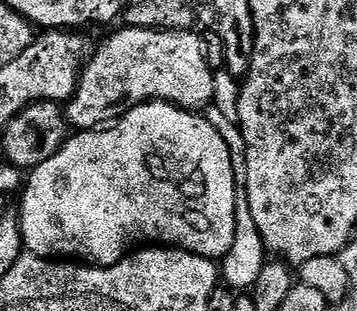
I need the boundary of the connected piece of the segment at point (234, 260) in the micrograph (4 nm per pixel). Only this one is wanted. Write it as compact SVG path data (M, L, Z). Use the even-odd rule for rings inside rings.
M226 70L217 71L215 76L214 104L209 105L205 109L204 114L208 117L211 125L222 134L222 138L226 142L234 162L236 229L234 230L234 246L230 246L230 250L222 258L222 280L227 287L237 290L251 290L254 282L258 282L258 274L262 274L262 266L266 263L266 249L262 242L262 234L258 234L258 226L254 226L254 217L250 215L250 202L246 194L245 138L241 134L239 125L235 122L239 119L237 112L238 102L240 101L240 89L241 85L237 77L232 76Z

